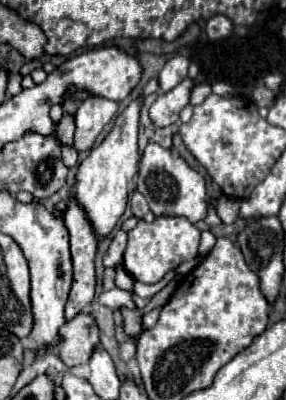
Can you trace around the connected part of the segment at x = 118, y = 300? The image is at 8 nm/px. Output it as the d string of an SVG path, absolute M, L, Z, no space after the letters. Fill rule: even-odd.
M111 289L111 291L103 291L99 295L99 303L105 305L105 307L111 307L111 309L119 309L119 307L129 307L133 309L133 295L129 291L123 291L123 289Z

